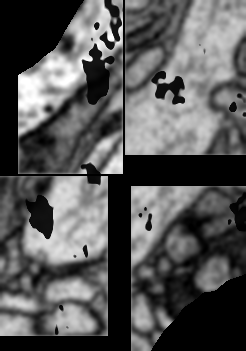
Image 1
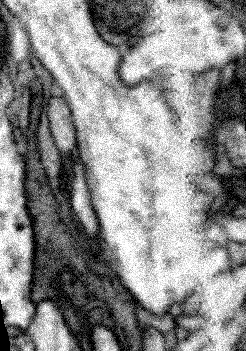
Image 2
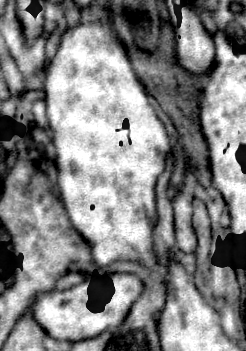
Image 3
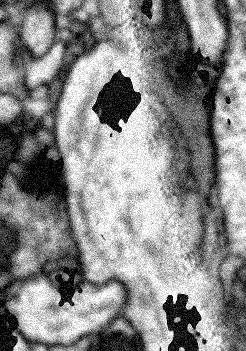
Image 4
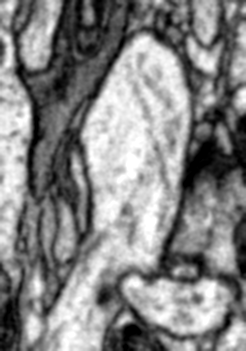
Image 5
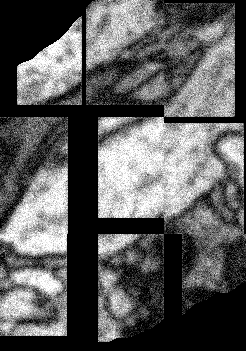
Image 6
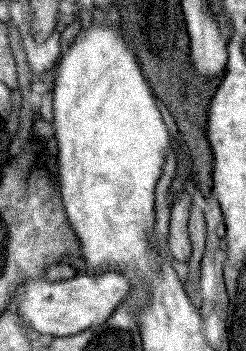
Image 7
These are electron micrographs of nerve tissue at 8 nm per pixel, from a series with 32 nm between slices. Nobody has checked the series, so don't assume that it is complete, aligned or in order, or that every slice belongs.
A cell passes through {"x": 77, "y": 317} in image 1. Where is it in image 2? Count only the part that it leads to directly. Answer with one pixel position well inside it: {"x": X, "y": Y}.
{"x": 225, "y": 291}

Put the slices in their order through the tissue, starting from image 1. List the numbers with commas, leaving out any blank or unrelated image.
1, 2, 6, 4, 5, 7, 3

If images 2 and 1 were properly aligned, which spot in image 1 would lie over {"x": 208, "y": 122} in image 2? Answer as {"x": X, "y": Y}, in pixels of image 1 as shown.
{"x": 217, "y": 236}

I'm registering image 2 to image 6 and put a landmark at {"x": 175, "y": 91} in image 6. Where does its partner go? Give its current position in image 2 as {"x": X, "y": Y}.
{"x": 64, "y": 97}

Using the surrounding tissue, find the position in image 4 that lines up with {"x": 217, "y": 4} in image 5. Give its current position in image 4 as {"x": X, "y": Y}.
{"x": 30, "y": 11}

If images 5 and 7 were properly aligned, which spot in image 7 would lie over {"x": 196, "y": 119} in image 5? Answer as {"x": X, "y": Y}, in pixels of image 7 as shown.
{"x": 49, "y": 119}

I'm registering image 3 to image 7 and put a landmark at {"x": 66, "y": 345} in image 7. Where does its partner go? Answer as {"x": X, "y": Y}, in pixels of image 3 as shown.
{"x": 83, "y": 350}

